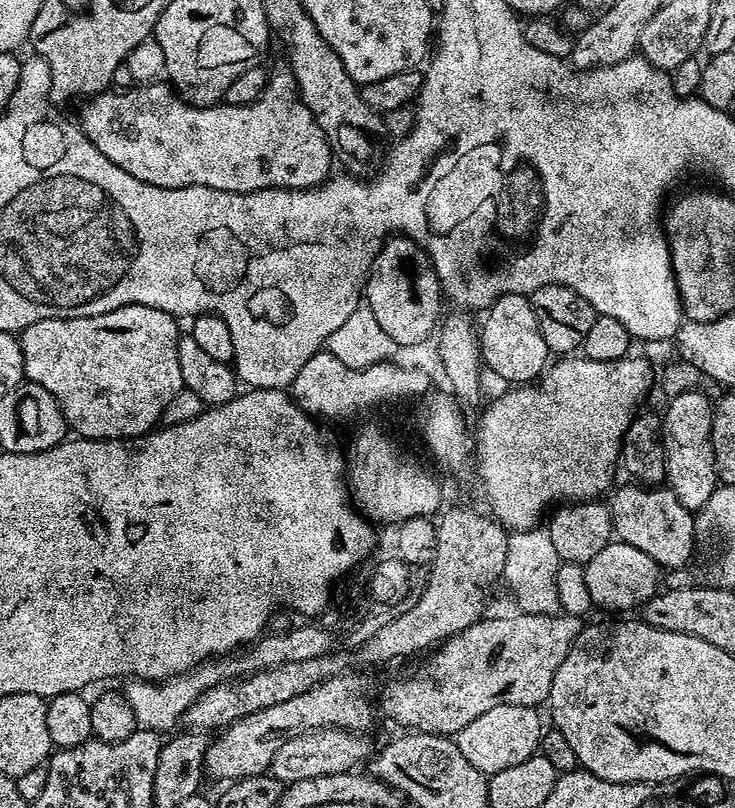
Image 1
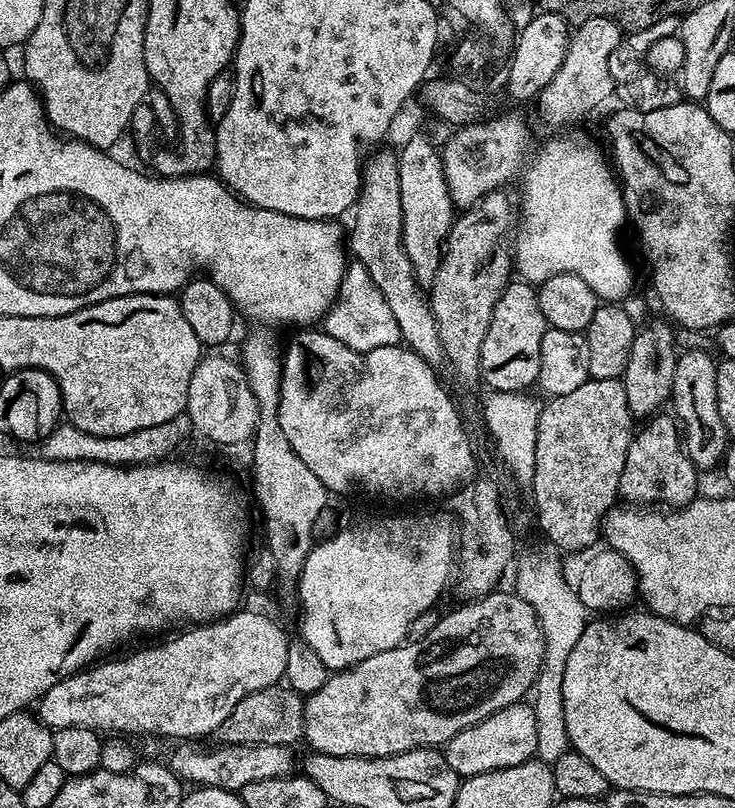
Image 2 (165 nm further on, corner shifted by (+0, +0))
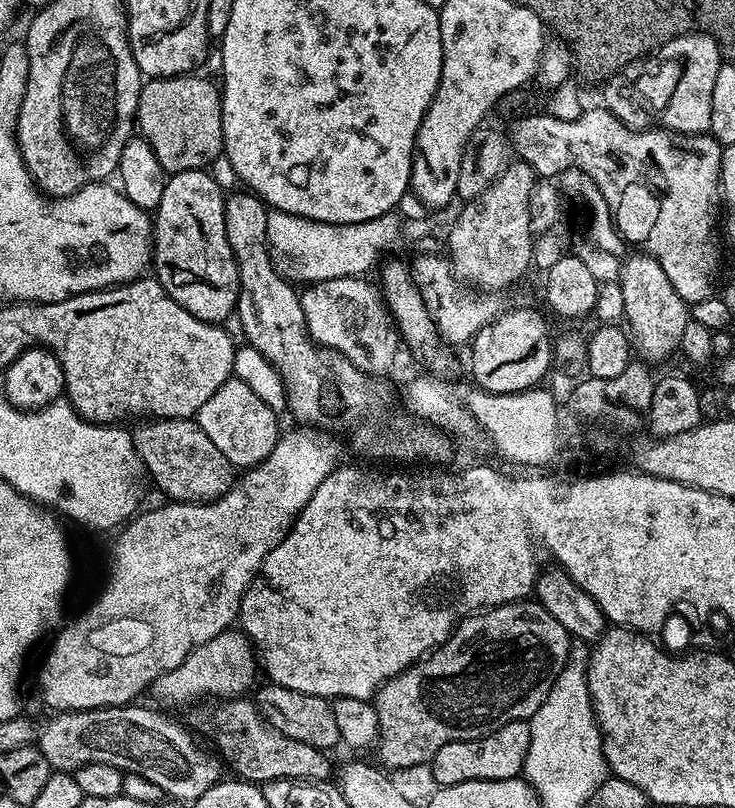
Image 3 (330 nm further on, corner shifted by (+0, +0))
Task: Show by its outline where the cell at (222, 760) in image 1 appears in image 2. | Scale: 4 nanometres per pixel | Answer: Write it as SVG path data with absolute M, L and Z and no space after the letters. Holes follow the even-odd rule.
M493 590L487 596L481 596L471 602L464 602L468 604L446 613L425 636L420 636L417 640L409 639L407 642L399 644L397 648L382 650L382 654L374 654L370 658L358 662L353 668L329 675L327 682L304 701L304 740L306 744L309 744L309 749L312 752L334 754L335 756L393 756L409 752L412 748L436 748L447 744L450 738L454 738L454 734L490 718L490 714L511 704L521 703L533 691L536 676L540 672L541 666L544 665L544 635L534 610L522 597L517 596L512 590L500 591Z

